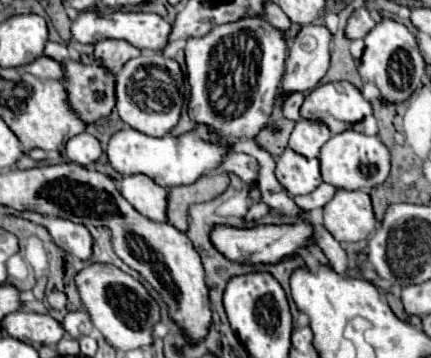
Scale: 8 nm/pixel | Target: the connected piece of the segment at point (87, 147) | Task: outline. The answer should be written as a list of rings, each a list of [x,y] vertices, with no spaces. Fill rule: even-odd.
[[[79,133],[79,135],[71,137],[71,139],[65,143],[63,153],[65,153],[65,157],[67,157],[69,161],[87,167],[87,165],[95,163],[95,161],[101,157],[103,149],[101,149],[101,143],[99,143],[93,135],[89,135],[89,133]]]

